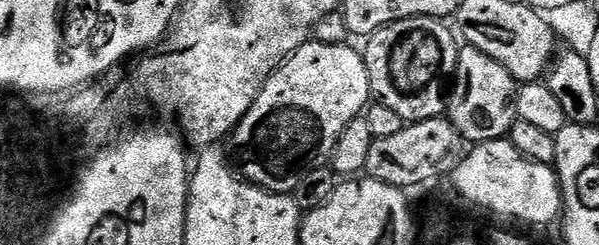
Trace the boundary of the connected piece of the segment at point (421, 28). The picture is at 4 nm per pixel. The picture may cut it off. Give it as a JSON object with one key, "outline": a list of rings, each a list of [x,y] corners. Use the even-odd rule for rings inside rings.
{"outline":[[[411,16],[405,20],[395,20],[367,37],[365,44],[368,45],[362,48],[372,96],[379,103],[390,106],[390,110],[394,110],[394,114],[398,114],[406,122],[433,120],[434,117],[447,113],[450,89],[460,63],[461,45],[458,43],[457,33],[453,29],[452,33],[444,24],[447,23],[435,16]]]}

